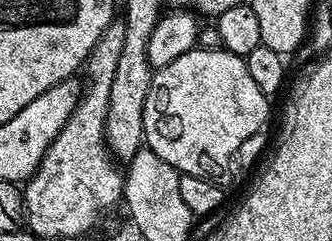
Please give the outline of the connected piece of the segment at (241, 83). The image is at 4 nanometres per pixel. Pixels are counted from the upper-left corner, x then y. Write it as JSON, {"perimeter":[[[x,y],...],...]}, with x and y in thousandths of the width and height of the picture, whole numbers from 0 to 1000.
{"perimeter":[[[590,203],[533,237],[509,270],[476,282],[455,315],[449,402],[437,402],[437,535],[431,573],[485,668],[509,668],[542,726],[672,751],[708,639],[804,510],[810,402],[774,369],[750,320],[744,249],[699,212]]]}

